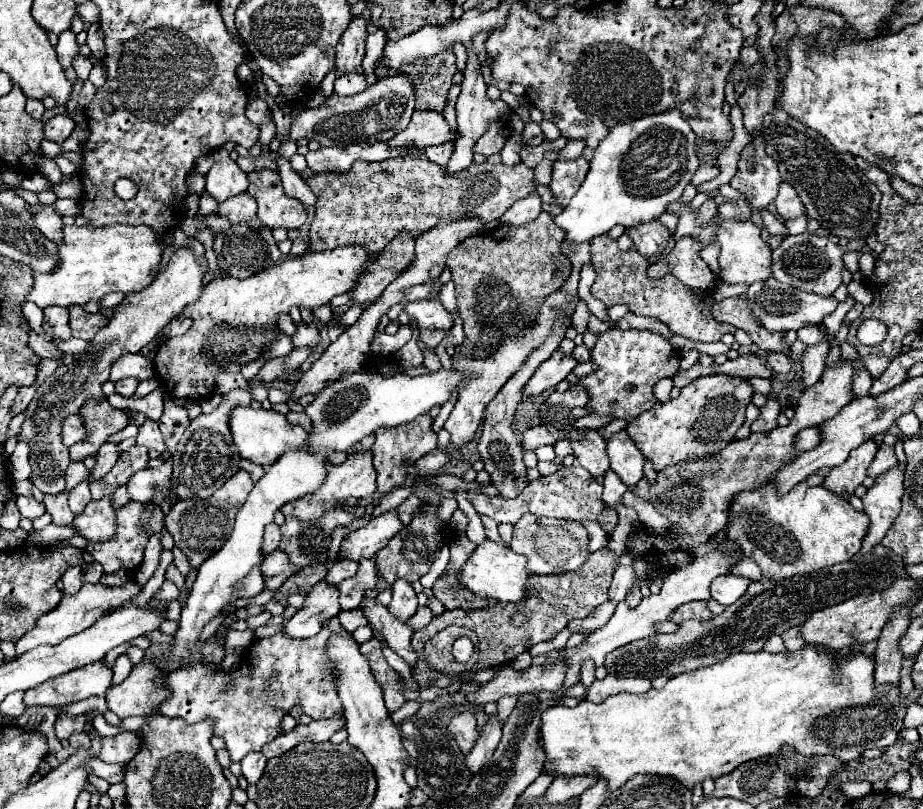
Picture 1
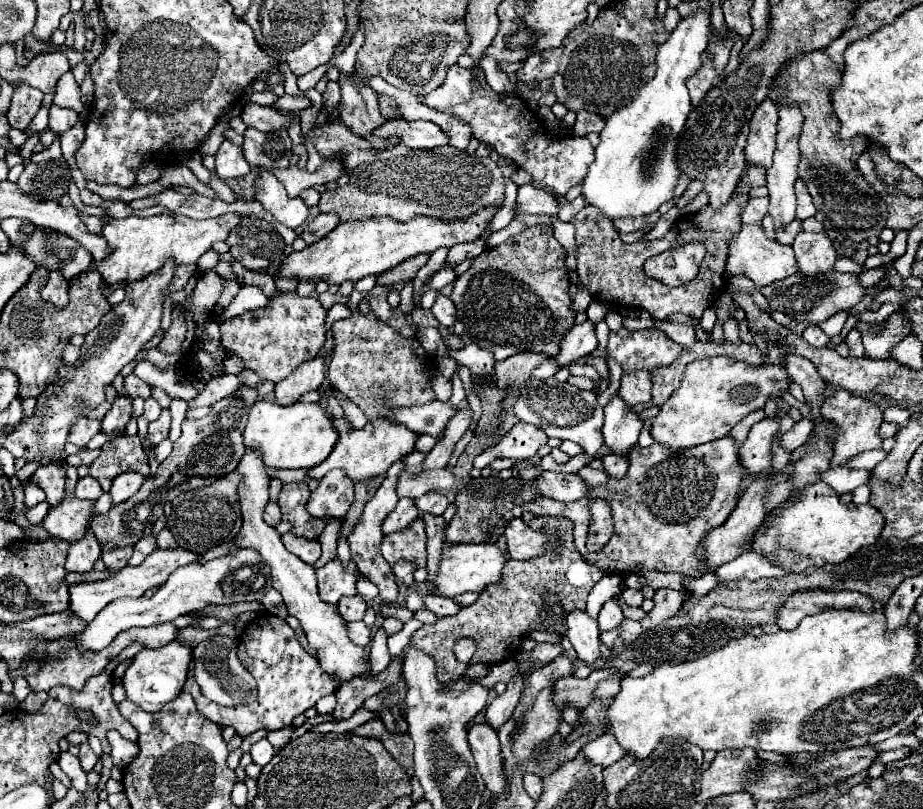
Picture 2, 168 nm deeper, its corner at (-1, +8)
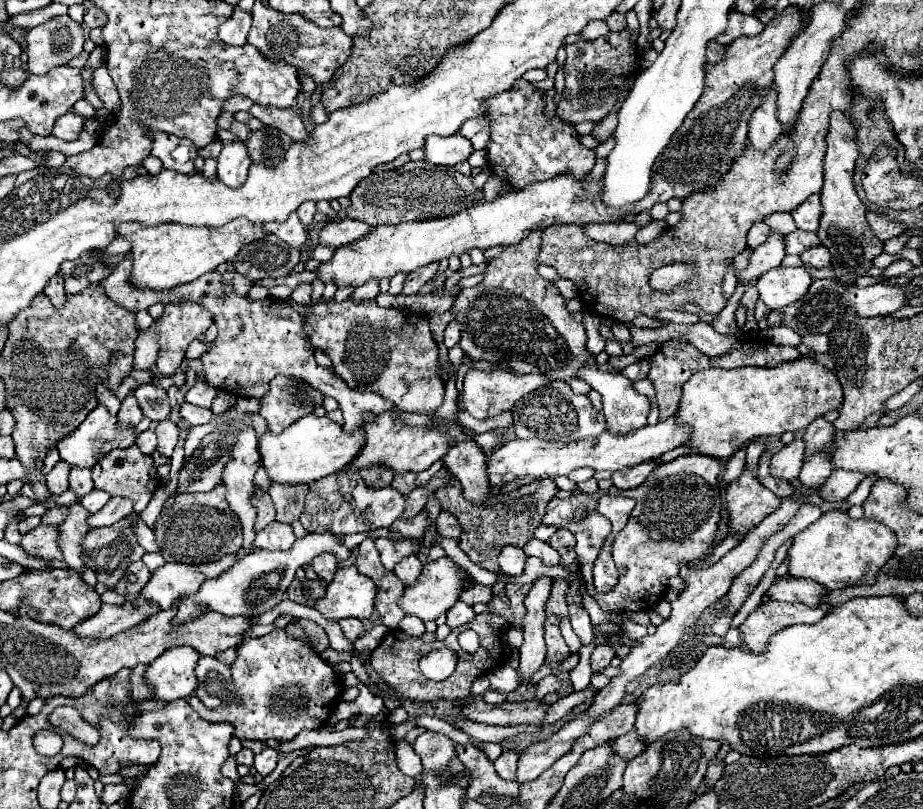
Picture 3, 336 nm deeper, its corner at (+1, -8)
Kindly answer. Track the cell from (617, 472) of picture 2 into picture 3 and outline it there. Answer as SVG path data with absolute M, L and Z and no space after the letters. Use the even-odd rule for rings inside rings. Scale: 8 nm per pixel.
M647 462L647 464L639 464L635 468L625 468L621 472L613 472L611 476L611 482L621 488L621 490L627 490L627 488L637 488L639 484L643 484L643 480L659 466L659 462Z

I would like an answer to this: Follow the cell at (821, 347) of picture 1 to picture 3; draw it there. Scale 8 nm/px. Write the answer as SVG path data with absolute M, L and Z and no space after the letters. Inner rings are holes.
M807 334L801 338L801 342L815 354L825 354L829 350L829 340L825 334Z

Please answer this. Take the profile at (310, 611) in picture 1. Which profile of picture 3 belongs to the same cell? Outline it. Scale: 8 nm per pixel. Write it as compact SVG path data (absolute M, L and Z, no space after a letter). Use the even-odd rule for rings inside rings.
M355 566L339 568L333 582L327 586L325 598L315 602L315 608L330 621L341 618L367 620L373 614L377 586L369 576L359 574Z

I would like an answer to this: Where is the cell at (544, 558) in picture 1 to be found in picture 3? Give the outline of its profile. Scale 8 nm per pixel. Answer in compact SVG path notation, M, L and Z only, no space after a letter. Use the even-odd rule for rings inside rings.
M505 546L499 554L499 568L507 576L519 576L523 574L523 550L515 546Z

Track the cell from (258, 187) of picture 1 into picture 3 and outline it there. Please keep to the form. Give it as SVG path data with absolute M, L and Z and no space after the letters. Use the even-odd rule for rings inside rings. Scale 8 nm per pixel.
M293 212L293 216L289 216L285 222L267 222L263 224L267 234L275 234L277 238L281 238L283 242L287 242L291 248L301 248L303 242L307 240L307 232L305 226L301 224L299 216Z

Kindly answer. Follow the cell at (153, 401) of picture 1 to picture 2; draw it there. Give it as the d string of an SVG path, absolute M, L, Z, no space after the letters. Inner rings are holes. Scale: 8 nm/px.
M149 396L149 398L145 400L145 418L147 418L147 422L157 420L159 414L161 414L161 406L157 404L157 400L155 400L153 396Z

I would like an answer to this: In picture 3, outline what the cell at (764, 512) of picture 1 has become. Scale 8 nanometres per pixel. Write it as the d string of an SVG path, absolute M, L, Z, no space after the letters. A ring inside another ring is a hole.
M833 510L825 512L815 524L795 536L789 548L789 574L793 578L815 580L829 590L841 590L855 584L873 584L879 570L897 548L897 536L883 524L871 520L853 520L847 514Z

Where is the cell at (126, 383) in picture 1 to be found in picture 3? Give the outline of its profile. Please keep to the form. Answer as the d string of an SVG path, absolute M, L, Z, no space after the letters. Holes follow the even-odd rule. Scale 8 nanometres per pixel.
M153 384L139 386L135 390L135 398L139 400L139 406L143 408L143 414L149 416L155 422L167 420L171 414L171 406L167 400L167 392L163 388L157 388Z

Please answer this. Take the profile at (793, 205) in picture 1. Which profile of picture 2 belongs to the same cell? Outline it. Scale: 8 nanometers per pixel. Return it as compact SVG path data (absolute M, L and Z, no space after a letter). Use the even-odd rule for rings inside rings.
M797 180L797 184L795 184L795 194L797 194L797 220L815 216L813 200L811 200L809 192L805 192L805 186L801 184L801 180Z

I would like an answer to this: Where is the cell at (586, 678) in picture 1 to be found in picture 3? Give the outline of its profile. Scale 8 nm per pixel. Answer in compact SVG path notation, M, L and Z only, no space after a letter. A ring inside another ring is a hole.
M569 604L569 618L571 618L573 630L581 638L581 642L589 644L593 640L593 628L591 628L591 618L589 618L587 610L581 604Z

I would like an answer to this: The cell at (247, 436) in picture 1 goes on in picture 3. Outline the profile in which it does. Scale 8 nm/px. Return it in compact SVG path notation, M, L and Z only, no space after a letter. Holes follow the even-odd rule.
M309 414L277 436L267 432L259 442L259 452L263 458L263 466L267 468L267 474L273 482L309 484L327 474L335 474L347 468L363 446L365 446L365 430L361 426L347 432L341 424L331 422L327 416L317 418Z

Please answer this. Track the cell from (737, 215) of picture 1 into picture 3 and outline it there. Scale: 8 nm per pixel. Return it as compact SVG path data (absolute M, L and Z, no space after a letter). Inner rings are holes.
M759 222L759 224L753 224L753 228L749 230L749 236L747 236L747 244L749 248L757 248L761 246L763 242L767 242L767 238L773 234L773 230L765 224L765 222Z

